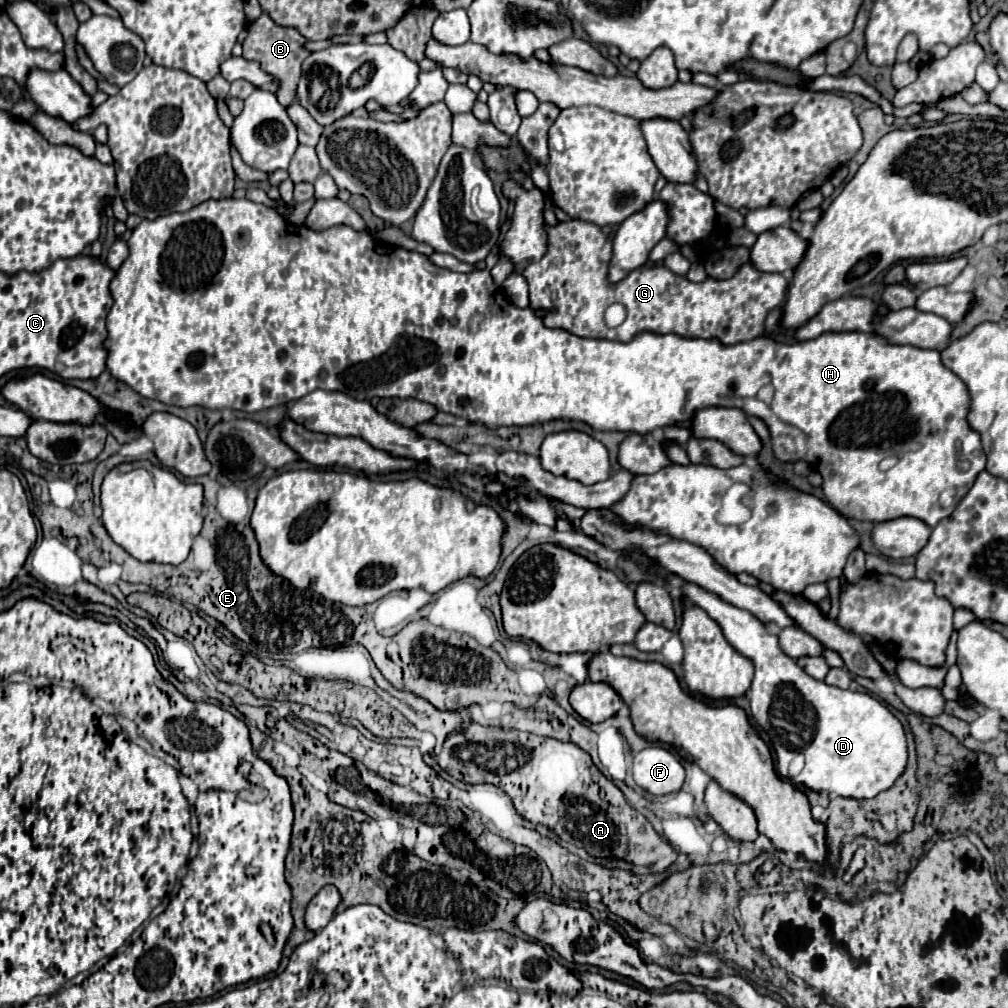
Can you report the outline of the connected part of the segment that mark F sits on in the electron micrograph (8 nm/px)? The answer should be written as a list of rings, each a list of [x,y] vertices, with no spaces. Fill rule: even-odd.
[[[648,747],[634,757],[634,781],[652,795],[668,795],[682,789],[686,771],[664,747]]]

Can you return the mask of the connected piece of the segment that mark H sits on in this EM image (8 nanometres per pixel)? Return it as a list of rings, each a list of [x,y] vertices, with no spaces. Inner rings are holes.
[[[208,199],[186,213],[172,213],[160,219],[144,219],[128,239],[130,255],[122,263],[112,281],[112,297],[114,305],[106,319],[108,339],[108,369],[110,373],[138,391],[142,397],[158,399],[176,407],[200,405],[208,409],[240,409],[240,411],[262,411],[274,405],[288,403],[292,399],[300,399],[318,389],[328,391],[344,391],[354,399],[372,399],[372,397],[400,397],[400,399],[420,399],[436,405],[440,411],[452,413],[456,417],[468,417],[476,423],[484,423],[486,427],[500,425],[532,425],[550,419],[574,419],[586,421],[590,427],[600,431],[634,431],[634,433],[650,433],[656,427],[672,425],[674,421],[692,419],[696,409],[706,407],[738,407],[746,415],[760,417],[772,437],[772,449],[780,461],[806,461],[812,465],[824,479],[822,491],[828,503],[838,509],[844,517],[852,517],[858,521],[890,521],[898,517],[916,517],[936,527],[936,523],[956,509],[960,499],[970,491],[976,475],[986,467],[986,455],[980,441],[980,433],[968,425],[968,409],[970,409],[970,391],[966,383],[948,367],[942,365],[938,351],[924,351],[914,345],[894,345],[882,335],[876,333],[824,333],[810,341],[798,341],[794,345],[776,343],[766,337],[756,337],[752,341],[722,345],[716,339],[686,339],[678,335],[654,335],[640,333],[630,343],[618,343],[608,339],[582,339],[564,329],[548,329],[542,319],[534,315],[532,309],[520,309],[508,301],[508,297],[498,289],[492,281],[490,271],[474,271],[474,273],[454,273],[450,269],[436,267],[422,253],[406,251],[394,245],[374,243],[368,233],[358,233],[352,227],[336,225],[328,231],[314,231],[306,225],[296,227],[290,225],[280,213],[268,205],[254,203],[250,199]],[[764,385],[774,387],[774,397],[770,403],[758,399],[758,391]],[[886,457],[896,457],[896,465],[888,471],[880,471],[880,461]],[[960,461],[970,463],[964,471],[960,469]]]

